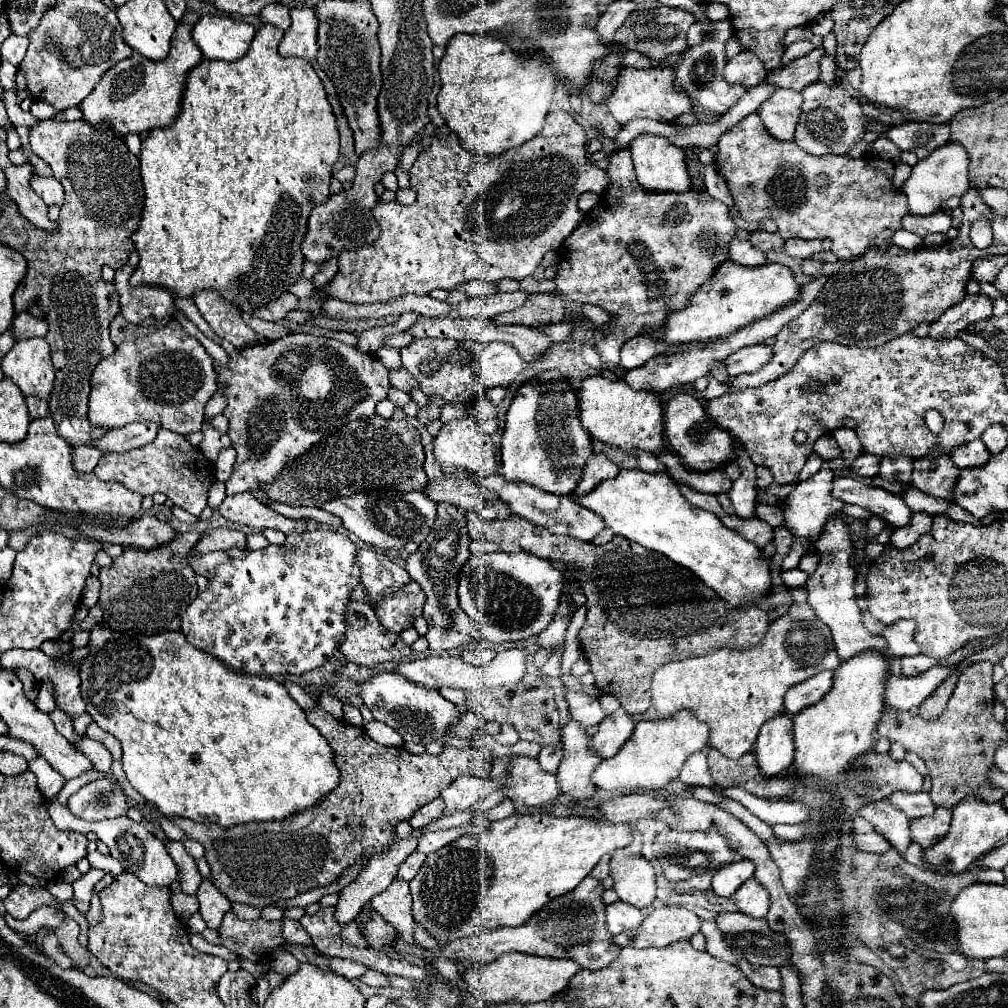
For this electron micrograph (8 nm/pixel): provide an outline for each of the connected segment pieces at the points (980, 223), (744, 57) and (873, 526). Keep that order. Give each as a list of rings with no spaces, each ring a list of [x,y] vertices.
[[[979,218],[973,222],[971,226],[971,242],[975,248],[987,248],[993,240],[991,236],[991,226],[989,226],[989,220],[987,218]]]
[[[741,52],[735,58],[727,60],[727,66],[723,70],[723,78],[731,84],[745,84],[745,86],[757,86],[765,76],[765,66],[753,52]]]
[[[873,516],[869,522],[867,522],[867,544],[871,544],[873,540],[875,540],[875,536],[881,533],[883,530],[883,526],[885,526],[885,522],[881,520],[881,518],[877,518],[877,516]]]

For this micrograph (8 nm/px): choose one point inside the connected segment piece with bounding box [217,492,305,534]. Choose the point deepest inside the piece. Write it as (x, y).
(245, 509)

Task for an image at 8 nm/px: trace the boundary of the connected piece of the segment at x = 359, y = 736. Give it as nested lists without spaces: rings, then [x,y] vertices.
[[[309,684],[307,694],[317,702],[313,708],[305,710],[307,722],[313,724],[319,734],[327,740],[327,744],[333,750],[335,766],[341,772],[339,784],[335,790],[331,790],[325,798],[317,802],[315,808],[307,808],[301,812],[295,812],[293,816],[285,820],[275,822],[249,822],[249,824],[237,824],[233,828],[221,828],[217,824],[199,824],[189,818],[181,816],[169,816],[171,824],[179,826],[187,838],[193,838],[203,844],[205,858],[211,866],[211,880],[213,884],[231,900],[241,902],[249,906],[263,908],[267,904],[275,904],[277,900],[295,898],[303,892],[309,892],[313,888],[323,888],[335,884],[343,872],[353,866],[355,862],[361,862],[363,856],[379,856],[389,850],[389,846],[395,840],[395,826],[403,820],[411,820],[413,814],[429,804],[431,800],[439,798],[441,792],[457,778],[461,776],[479,776],[489,778],[491,774],[491,750],[481,750],[477,756],[477,746],[465,746],[465,748],[453,748],[445,746],[439,756],[431,756],[427,752],[413,754],[405,748],[387,748],[377,744],[367,736],[367,732],[359,726],[347,724],[343,718],[333,718],[319,702],[321,692],[317,686]]]

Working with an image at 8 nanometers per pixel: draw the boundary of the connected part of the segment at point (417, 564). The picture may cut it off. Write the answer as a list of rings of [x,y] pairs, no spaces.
[[[437,504],[437,518],[433,522],[433,528],[425,542],[419,544],[419,550],[415,554],[409,554],[405,560],[405,570],[415,580],[421,590],[425,592],[425,608],[423,616],[427,620],[427,642],[429,650],[435,652],[445,652],[451,648],[461,648],[467,646],[469,642],[477,640],[473,632],[473,622],[461,612],[457,604],[457,576],[461,566],[469,558],[469,532],[467,532],[467,518],[465,510],[455,506],[455,504]]]

